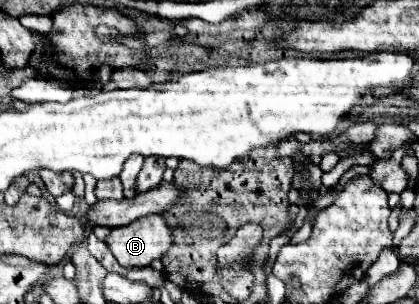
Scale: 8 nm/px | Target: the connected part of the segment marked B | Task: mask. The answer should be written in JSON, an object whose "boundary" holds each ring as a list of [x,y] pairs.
{"boundary":[[[160,213],[144,215],[136,221],[132,221],[130,225],[112,229],[110,235],[106,237],[106,243],[122,267],[126,267],[126,269],[148,267],[152,261],[160,259],[172,247],[172,229],[166,225],[164,215],[160,215]]]}

